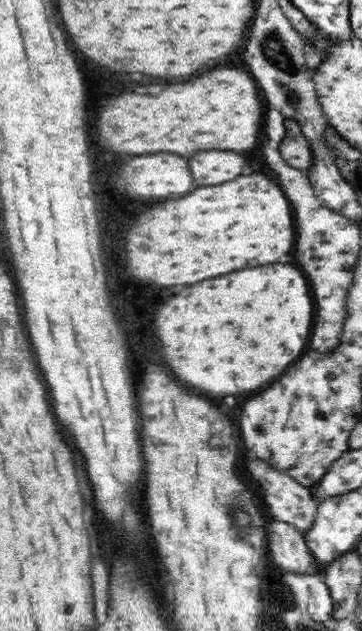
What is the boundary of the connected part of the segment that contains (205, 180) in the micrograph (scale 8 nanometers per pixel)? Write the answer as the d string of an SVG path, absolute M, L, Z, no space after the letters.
M198 152L192 158L192 170L196 174L198 184L204 186L216 186L216 184L226 184L235 178L242 176L244 170L248 168L249 162L246 156L238 152Z

